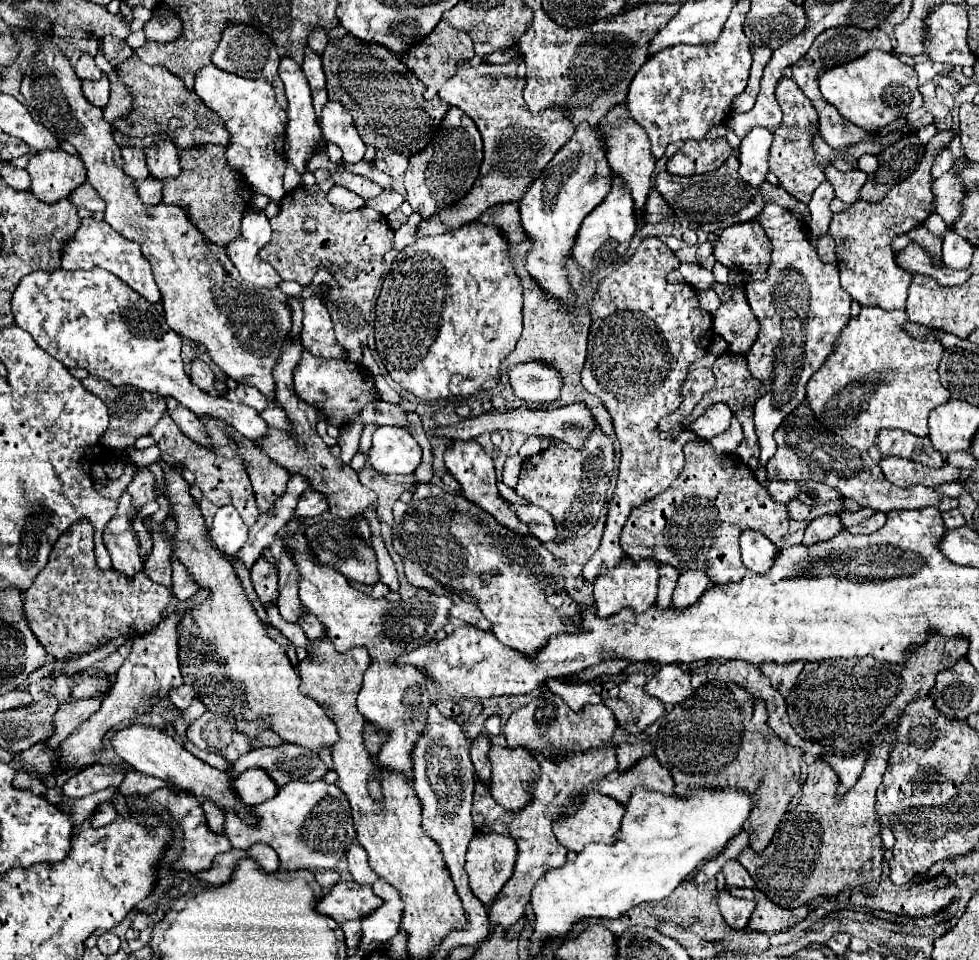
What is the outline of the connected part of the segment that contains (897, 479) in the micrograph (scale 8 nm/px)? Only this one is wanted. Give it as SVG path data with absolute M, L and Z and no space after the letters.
M883 458L881 460L881 470L885 478L901 488L909 488L915 484L923 486L941 486L949 482L957 482L961 476L961 470L949 464L943 464L941 468L927 468L923 464L915 464L913 460L903 460L903 458Z

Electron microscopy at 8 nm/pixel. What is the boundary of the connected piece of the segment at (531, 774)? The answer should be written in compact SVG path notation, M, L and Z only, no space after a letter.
M493 746L491 752L489 752L489 760L491 760L491 766L493 766L493 770L491 770L491 796L505 810L509 810L513 814L519 812L521 808L525 808L525 804L531 802L535 776L539 778L539 762L525 748L509 750L509 748L503 748L503 746Z

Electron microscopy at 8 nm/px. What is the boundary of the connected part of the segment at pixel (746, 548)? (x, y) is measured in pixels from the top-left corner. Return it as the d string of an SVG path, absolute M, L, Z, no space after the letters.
M745 530L741 534L741 554L743 554L743 564L751 572L767 574L767 570L773 566L773 558L777 556L777 548L763 534Z

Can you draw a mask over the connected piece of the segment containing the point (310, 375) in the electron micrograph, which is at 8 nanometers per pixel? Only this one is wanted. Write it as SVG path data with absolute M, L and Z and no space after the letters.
M303 350L301 362L293 372L293 384L295 384L295 394L309 406L321 410L325 414L327 424L337 428L347 426L369 402L381 400L373 376L363 364L355 364L351 360L317 358L307 350Z

